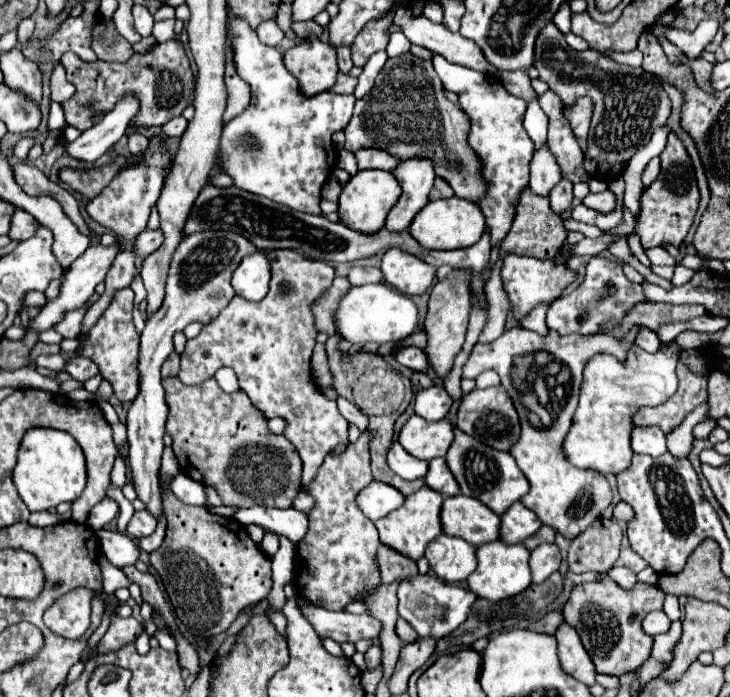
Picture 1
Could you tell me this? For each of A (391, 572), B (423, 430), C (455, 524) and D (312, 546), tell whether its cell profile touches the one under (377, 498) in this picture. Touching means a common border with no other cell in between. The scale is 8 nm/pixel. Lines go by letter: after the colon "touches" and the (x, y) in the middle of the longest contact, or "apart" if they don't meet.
A: apart
B: apart
C: apart
D: touches (359, 505)

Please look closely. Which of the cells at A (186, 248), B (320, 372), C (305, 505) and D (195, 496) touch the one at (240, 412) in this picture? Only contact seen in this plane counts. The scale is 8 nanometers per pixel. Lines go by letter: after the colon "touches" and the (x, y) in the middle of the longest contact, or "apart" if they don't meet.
A: touches (166, 403)
B: apart
C: touches (301, 462)
D: touches (192, 478)

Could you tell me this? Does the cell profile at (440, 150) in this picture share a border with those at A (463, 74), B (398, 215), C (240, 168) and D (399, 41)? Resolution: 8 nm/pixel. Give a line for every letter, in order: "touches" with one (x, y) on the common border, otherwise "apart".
A: touches (474, 151)
B: touches (422, 159)
C: touches (352, 113)
D: touches (398, 54)

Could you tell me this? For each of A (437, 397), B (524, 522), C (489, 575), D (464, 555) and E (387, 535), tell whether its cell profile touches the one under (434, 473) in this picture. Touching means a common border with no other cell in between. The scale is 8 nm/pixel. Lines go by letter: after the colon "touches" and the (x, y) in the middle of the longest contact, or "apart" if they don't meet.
A: apart
B: apart
C: apart
D: apart
E: touches (435, 490)

